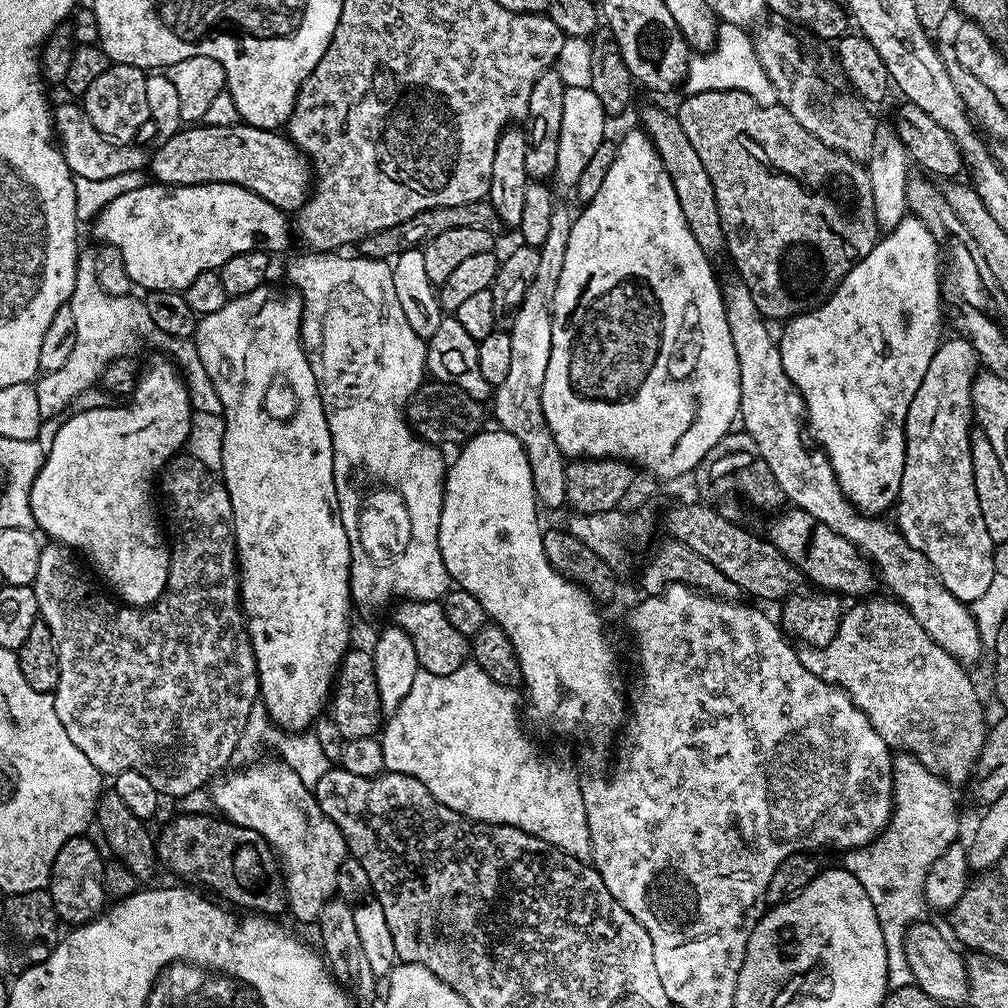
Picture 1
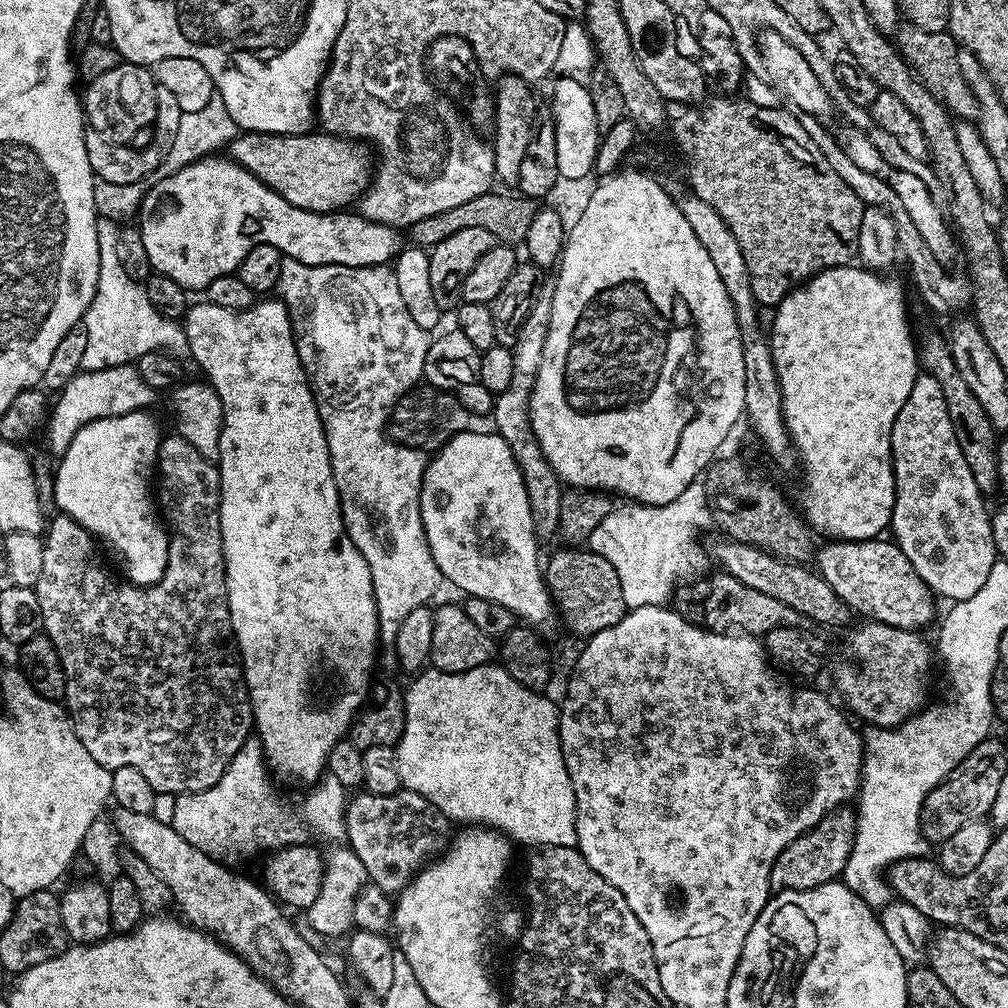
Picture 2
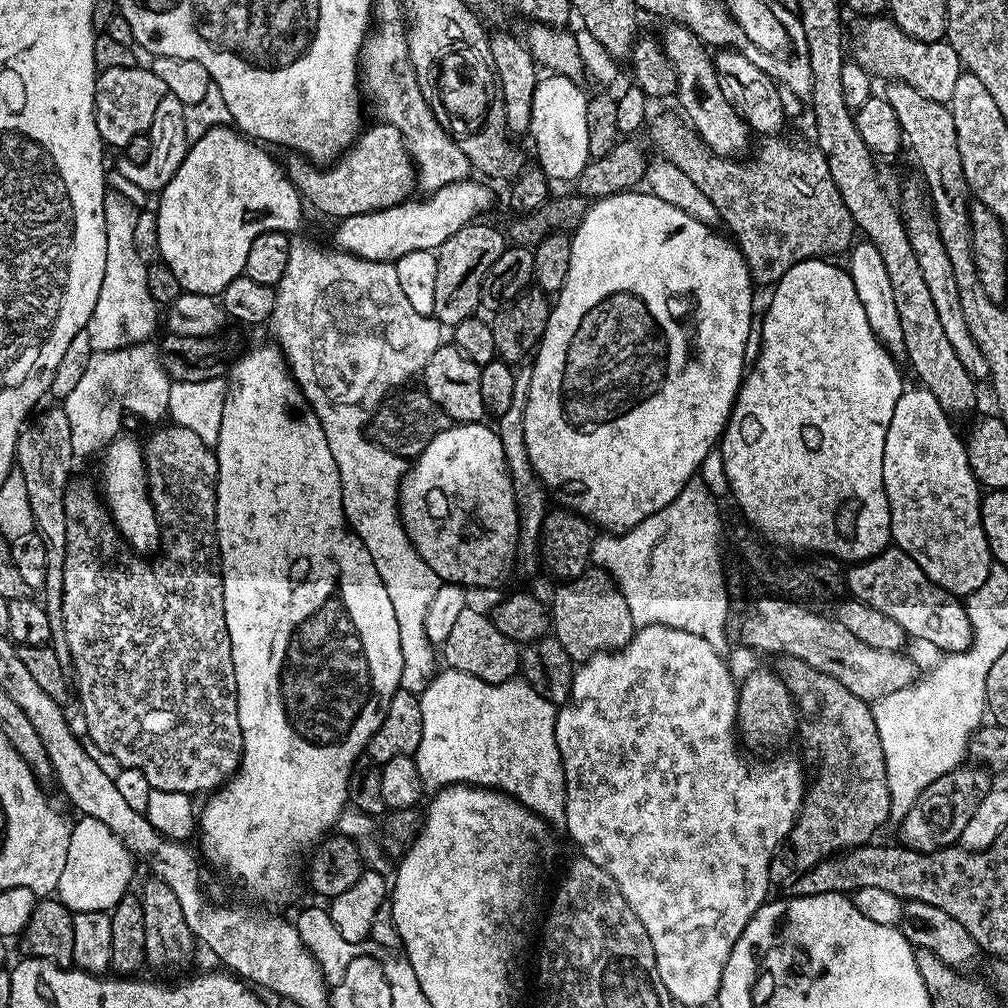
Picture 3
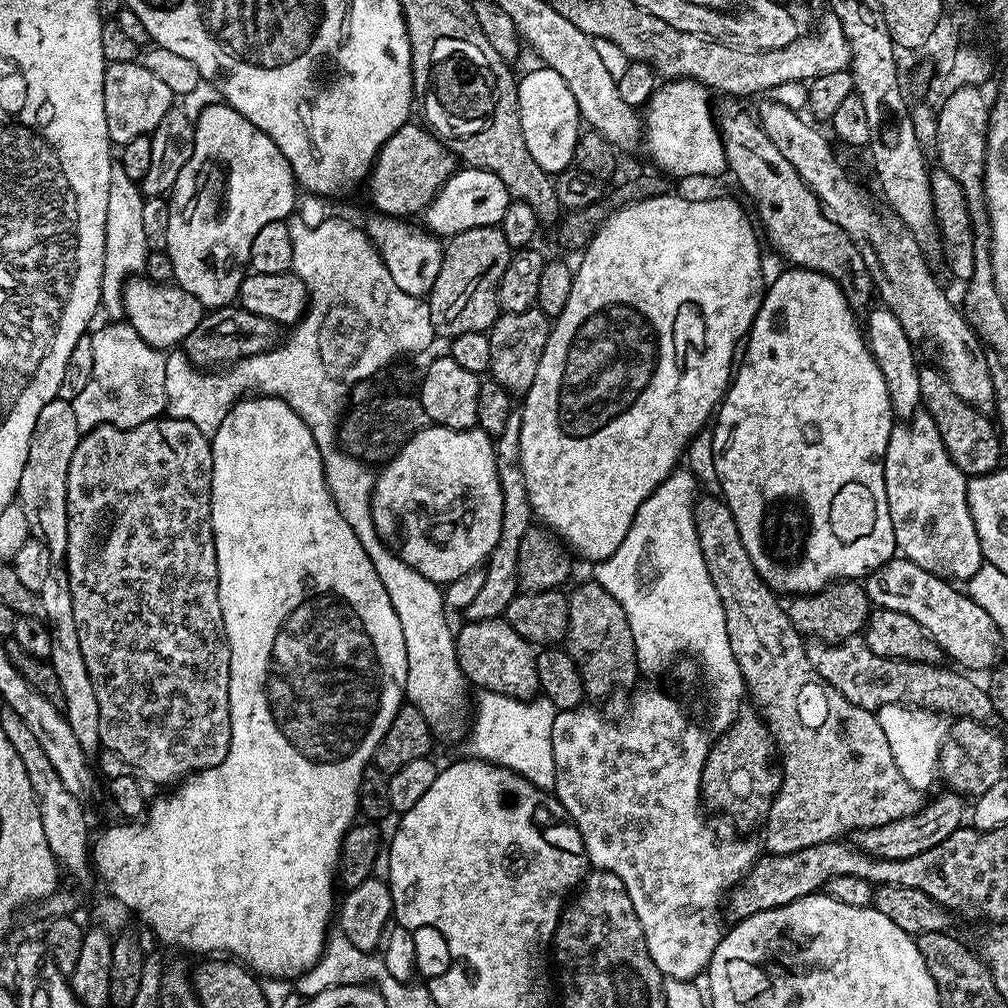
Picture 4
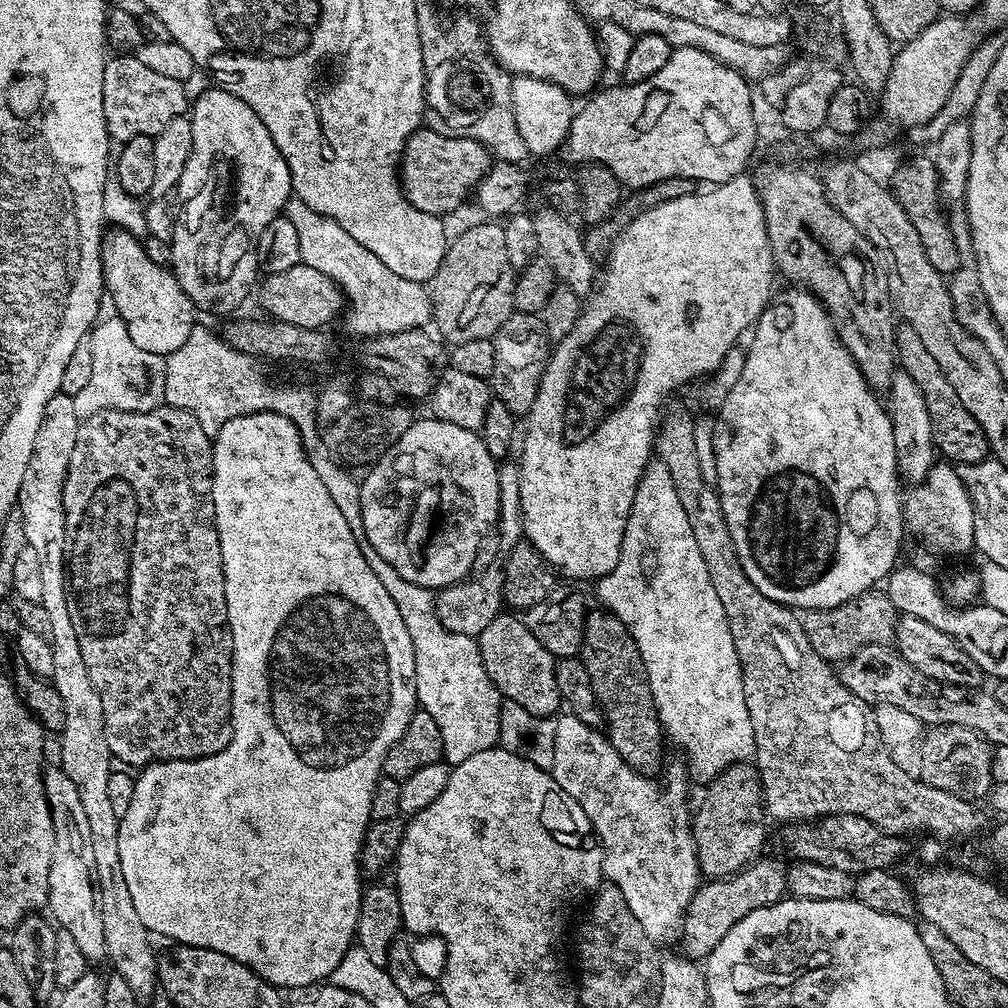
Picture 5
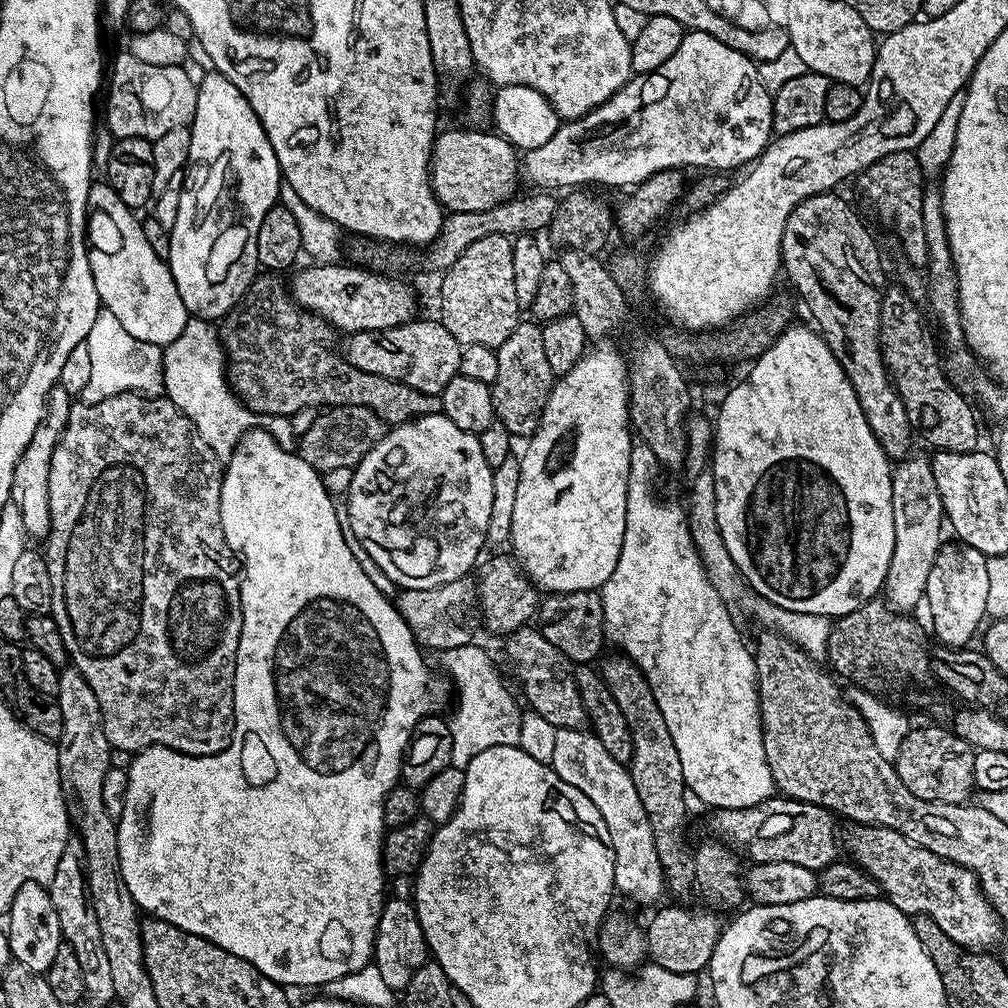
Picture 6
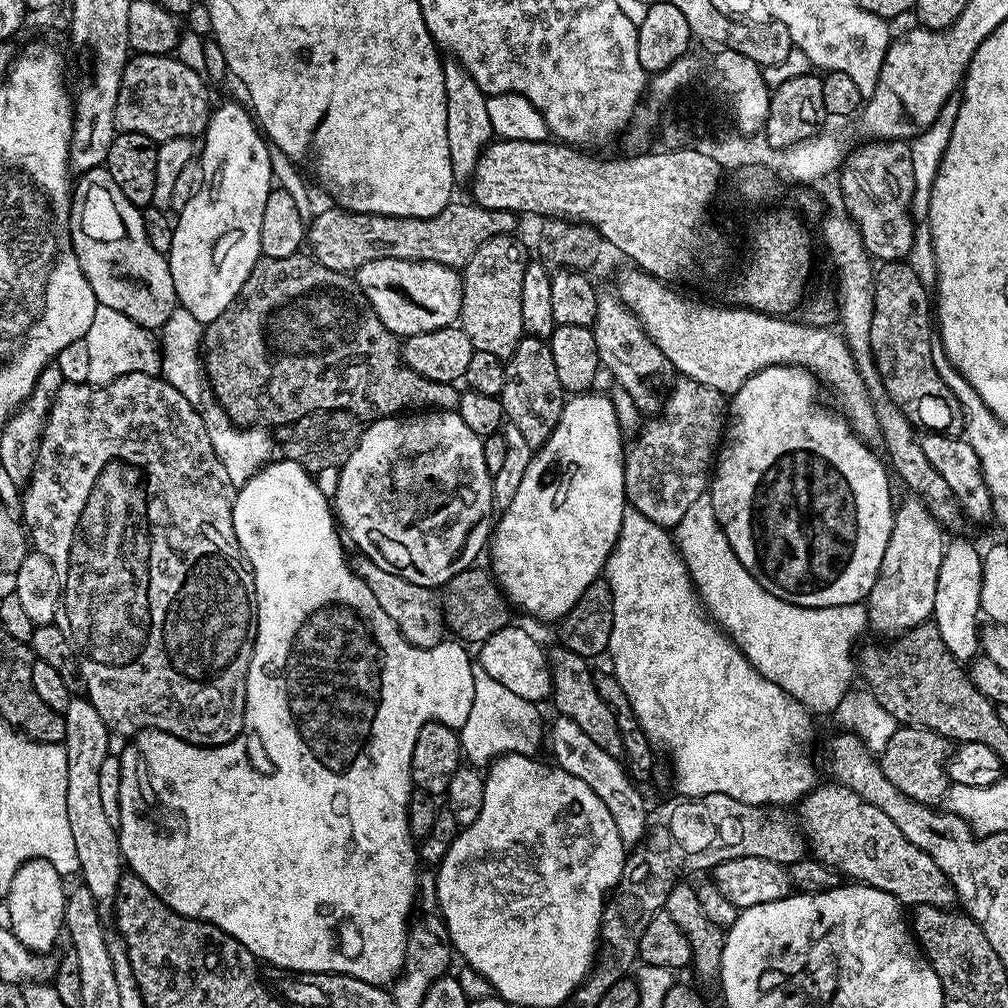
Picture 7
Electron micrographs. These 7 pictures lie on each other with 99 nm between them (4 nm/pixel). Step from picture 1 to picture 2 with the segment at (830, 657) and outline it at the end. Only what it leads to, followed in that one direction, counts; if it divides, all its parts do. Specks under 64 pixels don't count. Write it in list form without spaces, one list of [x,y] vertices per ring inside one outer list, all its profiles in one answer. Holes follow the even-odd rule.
[[[869,619],[867,622],[861,624],[864,624],[861,628],[853,627],[851,629],[851,632],[853,631],[852,637],[848,640],[848,652],[854,659],[856,659],[856,664],[840,664],[837,666],[836,688],[842,695],[844,695],[844,700],[848,703],[849,709],[847,708],[847,711],[849,713],[852,711],[854,715],[861,716],[864,720],[869,720],[867,722],[869,725],[878,728],[898,728],[905,720],[908,720],[912,716],[916,715],[917,712],[921,711],[921,709],[925,707],[926,701],[924,701],[924,699],[928,696],[928,679],[932,676],[932,656],[934,660],[933,649],[930,647],[929,641],[927,644],[927,642],[920,637],[923,635],[921,635],[919,631],[911,628],[895,628],[894,626],[886,626],[885,624],[880,624],[878,621],[873,619]]]

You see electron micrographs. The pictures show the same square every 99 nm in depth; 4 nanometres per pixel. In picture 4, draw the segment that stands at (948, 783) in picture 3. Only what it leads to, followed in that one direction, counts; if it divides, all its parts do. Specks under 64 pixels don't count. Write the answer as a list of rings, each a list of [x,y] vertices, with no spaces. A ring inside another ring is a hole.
[[[944,790],[941,796],[925,803],[919,812],[910,814],[906,818],[898,818],[894,822],[886,822],[882,826],[866,828],[854,836],[854,843],[866,854],[879,860],[901,860],[914,858],[914,854],[922,854],[950,838],[954,830],[958,830],[966,820],[966,800],[959,792]]]

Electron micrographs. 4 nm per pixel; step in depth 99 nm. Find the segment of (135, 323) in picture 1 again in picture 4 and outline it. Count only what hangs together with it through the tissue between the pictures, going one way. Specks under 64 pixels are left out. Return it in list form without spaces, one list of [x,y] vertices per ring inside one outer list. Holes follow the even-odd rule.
[[[119,160],[110,168],[109,197],[106,206],[106,246],[104,247],[103,274],[100,279],[101,307],[112,320],[121,319],[124,313],[124,286],[134,275],[141,273],[149,254],[148,239],[143,229],[145,197],[141,187],[126,174]]]

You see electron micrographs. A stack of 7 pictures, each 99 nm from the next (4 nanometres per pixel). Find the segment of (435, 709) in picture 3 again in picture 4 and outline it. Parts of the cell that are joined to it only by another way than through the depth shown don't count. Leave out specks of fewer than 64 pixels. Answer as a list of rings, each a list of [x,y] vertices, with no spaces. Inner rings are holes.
[[[481,691],[476,700],[476,717],[470,720],[468,736],[469,757],[485,760],[517,772],[534,786],[545,790],[556,787],[552,727],[558,709],[546,698],[529,701],[515,700],[502,694]]]

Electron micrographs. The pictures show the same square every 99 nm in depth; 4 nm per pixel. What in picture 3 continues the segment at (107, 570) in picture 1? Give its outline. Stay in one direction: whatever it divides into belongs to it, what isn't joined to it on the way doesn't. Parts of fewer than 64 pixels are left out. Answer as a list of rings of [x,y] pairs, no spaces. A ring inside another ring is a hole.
[[[121,434],[103,449],[104,454],[104,492],[102,500],[106,505],[115,524],[117,532],[126,541],[127,547],[137,554],[155,553],[160,547],[160,519],[152,505],[152,498],[148,495],[148,469],[144,466],[144,450],[141,441],[131,440],[127,434]]]

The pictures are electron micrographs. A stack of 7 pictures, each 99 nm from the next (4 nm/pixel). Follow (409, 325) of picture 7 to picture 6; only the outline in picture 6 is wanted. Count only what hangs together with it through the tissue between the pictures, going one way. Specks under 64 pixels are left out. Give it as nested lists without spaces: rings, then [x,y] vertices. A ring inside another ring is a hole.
[[[345,262],[334,264],[313,263],[313,268],[304,268],[296,277],[290,280],[290,295],[299,307],[316,316],[320,316],[335,329],[342,328],[346,334],[353,334],[362,331],[385,331],[399,324],[406,324],[417,315],[416,300],[412,297],[412,292],[404,284],[399,284],[396,280],[391,280],[388,276],[378,276],[362,266],[351,268]]]

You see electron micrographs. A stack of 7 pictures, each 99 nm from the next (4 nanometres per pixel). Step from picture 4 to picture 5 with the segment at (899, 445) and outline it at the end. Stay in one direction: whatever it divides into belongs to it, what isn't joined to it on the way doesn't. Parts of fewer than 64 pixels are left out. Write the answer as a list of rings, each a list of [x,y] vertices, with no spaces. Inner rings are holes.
[[[948,462],[933,463],[927,480],[912,497],[906,500],[906,520],[912,528],[932,548],[940,552],[949,552],[952,556],[960,556],[963,552],[972,552],[974,538],[974,514],[972,499],[960,481],[957,469]]]

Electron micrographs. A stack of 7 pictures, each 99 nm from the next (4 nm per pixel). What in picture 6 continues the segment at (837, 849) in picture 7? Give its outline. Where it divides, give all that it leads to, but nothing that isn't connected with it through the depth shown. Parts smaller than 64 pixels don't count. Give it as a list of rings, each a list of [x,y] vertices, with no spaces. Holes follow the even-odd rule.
[[[875,824],[849,827],[846,852],[866,874],[879,882],[883,895],[910,918],[928,916],[954,942],[973,950],[992,950],[1006,932],[999,914],[980,888],[972,869],[938,858],[930,850],[910,842],[898,830],[878,828]]]

